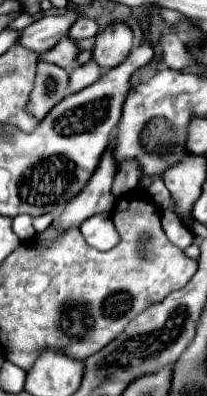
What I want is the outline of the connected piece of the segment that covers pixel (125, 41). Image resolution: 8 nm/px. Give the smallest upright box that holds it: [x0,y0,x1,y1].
[93,21,133,69]

